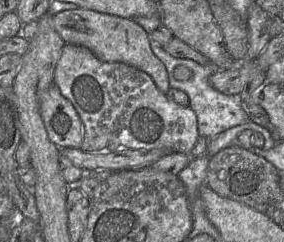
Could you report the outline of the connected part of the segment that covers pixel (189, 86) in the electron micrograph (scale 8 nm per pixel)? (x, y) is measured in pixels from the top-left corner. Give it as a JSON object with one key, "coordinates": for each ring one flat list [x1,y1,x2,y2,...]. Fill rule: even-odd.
{"coordinates":[[150,39,150,47,153,54,165,65,169,76,171,88,182,90,189,98,189,106,197,117,197,129,200,139,211,139,223,131,242,125,250,121,243,110,239,96,229,96,217,91,210,84,210,77,219,71,219,68,209,62,207,65,200,65,190,59,176,58,168,54,158,43],[178,66,187,67,191,71,190,79,177,80,174,76,175,68]]}

